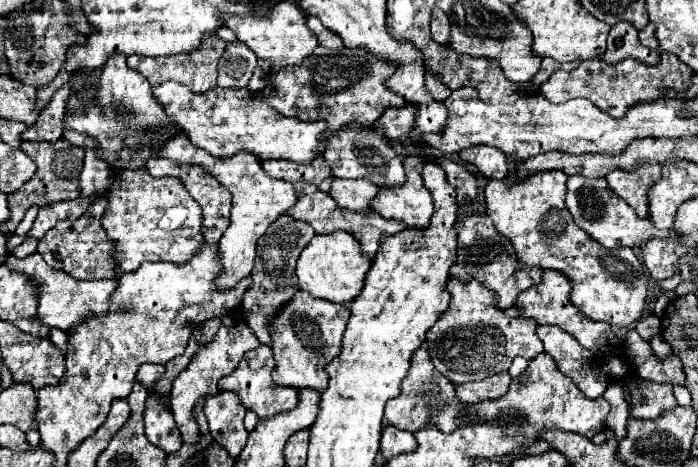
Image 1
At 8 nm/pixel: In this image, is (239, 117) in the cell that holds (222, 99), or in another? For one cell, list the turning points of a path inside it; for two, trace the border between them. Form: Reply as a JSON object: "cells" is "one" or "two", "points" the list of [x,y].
{"cells":"one","points":[[226,112]]}

